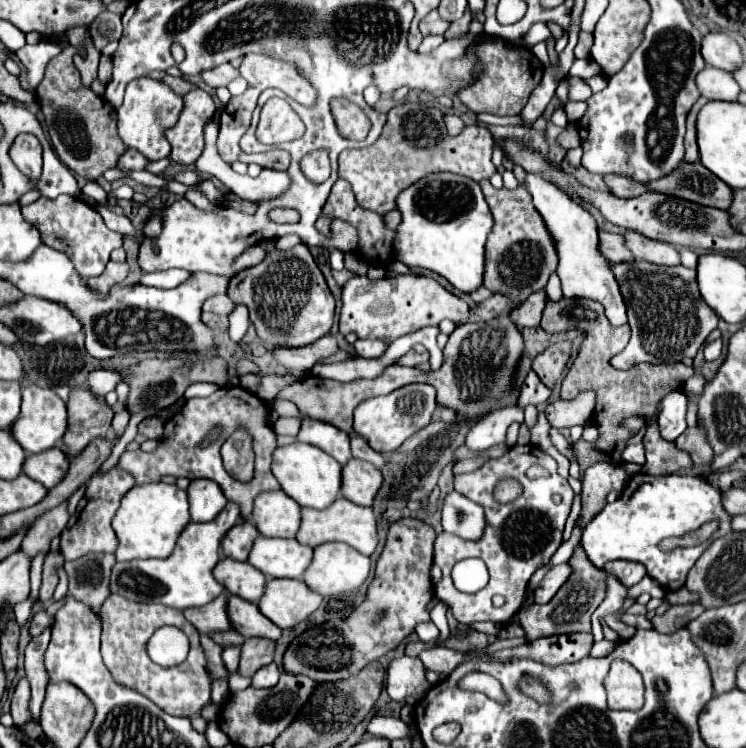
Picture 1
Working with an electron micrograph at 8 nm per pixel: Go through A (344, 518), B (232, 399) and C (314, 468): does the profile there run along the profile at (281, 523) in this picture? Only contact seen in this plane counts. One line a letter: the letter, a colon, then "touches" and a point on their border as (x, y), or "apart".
A: touches (300, 522)
B: touches (255, 499)
C: touches (290, 497)

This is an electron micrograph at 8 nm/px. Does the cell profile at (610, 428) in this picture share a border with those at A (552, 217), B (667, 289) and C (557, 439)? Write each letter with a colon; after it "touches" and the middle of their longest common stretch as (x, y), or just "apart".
A: touches (600, 304)
B: touches (638, 363)
C: touches (573, 451)

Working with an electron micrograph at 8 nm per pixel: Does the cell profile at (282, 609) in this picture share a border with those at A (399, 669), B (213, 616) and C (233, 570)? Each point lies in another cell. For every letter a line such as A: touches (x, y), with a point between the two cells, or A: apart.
A: apart
B: apart
C: touches (263, 592)

